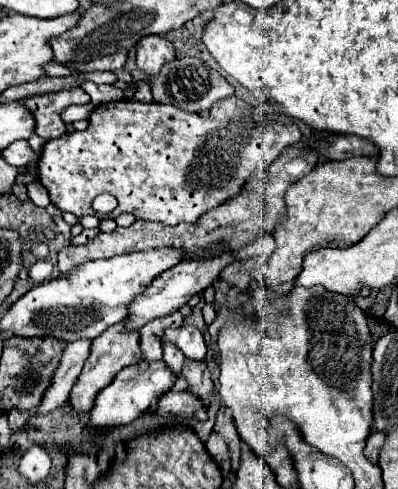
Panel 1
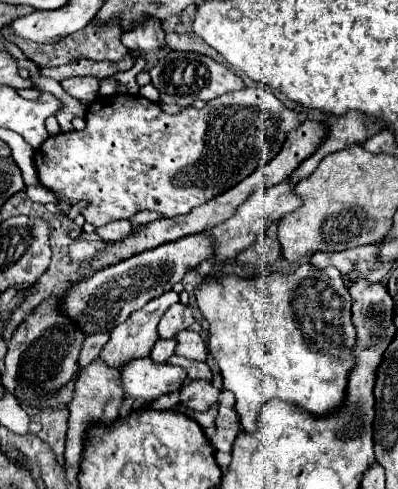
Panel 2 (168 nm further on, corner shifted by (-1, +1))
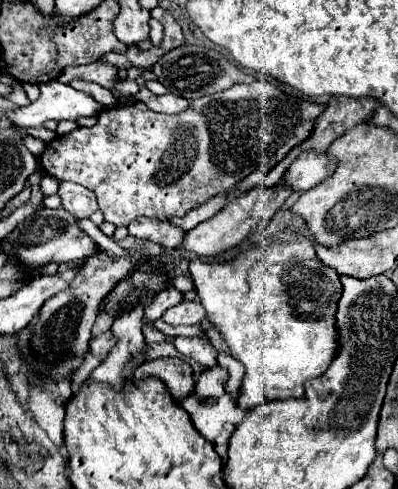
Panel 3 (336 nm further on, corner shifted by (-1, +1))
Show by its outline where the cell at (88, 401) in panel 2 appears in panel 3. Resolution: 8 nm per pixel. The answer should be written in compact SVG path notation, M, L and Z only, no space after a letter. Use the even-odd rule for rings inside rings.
M136 305L136 309L120 315L114 321L112 333L118 341L112 347L112 351L108 353L106 361L100 363L90 373L90 377L88 377L90 381L114 385L118 391L124 387L124 379L130 373L134 355L142 353L146 347L144 335L142 335L142 309L144 309L142 305Z

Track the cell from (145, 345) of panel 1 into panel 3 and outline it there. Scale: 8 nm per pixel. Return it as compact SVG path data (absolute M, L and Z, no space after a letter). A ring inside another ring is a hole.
M182 301L180 305L168 309L162 315L162 321L168 325L196 325L206 321L206 315L198 301Z

